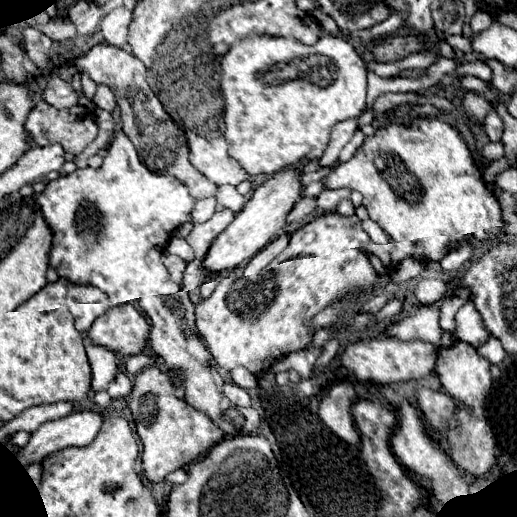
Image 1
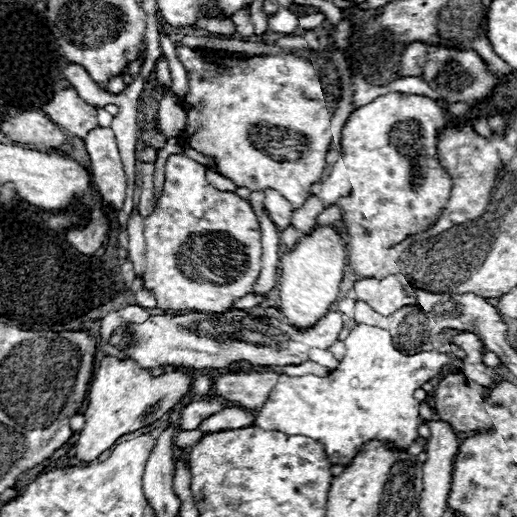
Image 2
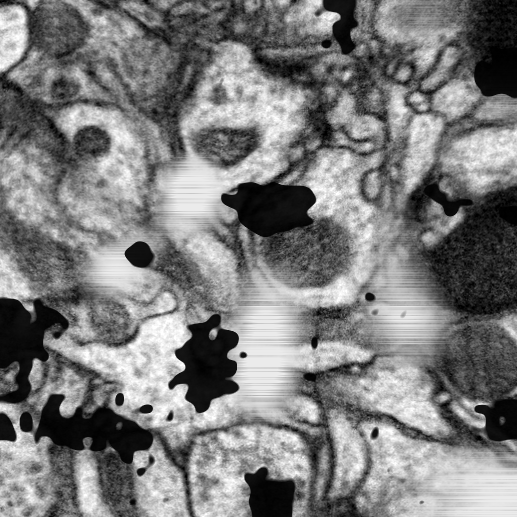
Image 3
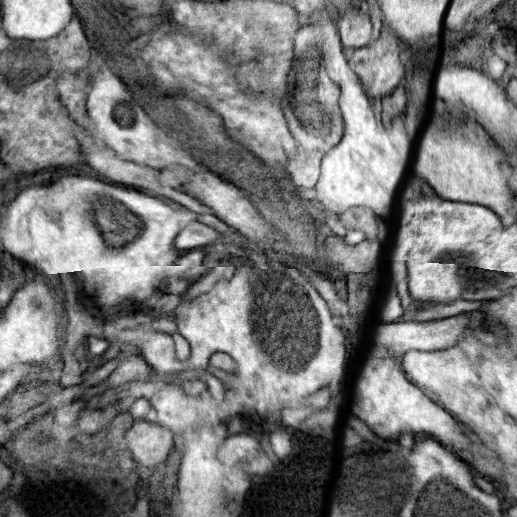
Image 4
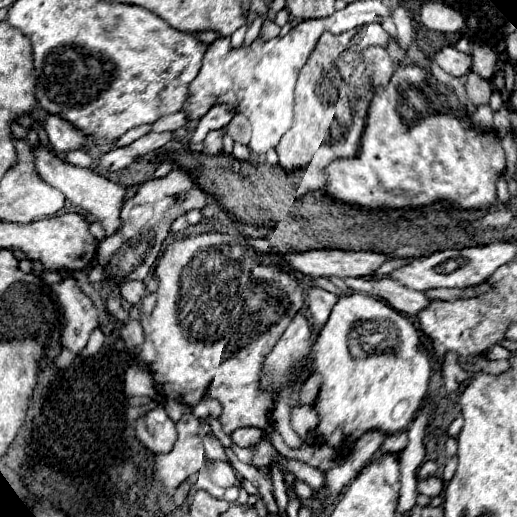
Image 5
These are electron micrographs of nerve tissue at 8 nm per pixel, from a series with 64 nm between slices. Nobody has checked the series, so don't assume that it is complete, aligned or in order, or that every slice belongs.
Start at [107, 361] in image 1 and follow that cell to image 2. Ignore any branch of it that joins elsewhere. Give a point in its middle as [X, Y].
[230, 418]

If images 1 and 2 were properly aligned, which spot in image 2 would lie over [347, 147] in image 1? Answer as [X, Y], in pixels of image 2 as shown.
[321, 180]

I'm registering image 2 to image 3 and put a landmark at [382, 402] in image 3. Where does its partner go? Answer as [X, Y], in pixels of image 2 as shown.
[128, 416]

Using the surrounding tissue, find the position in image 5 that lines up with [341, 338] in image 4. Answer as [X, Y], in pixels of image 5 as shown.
[175, 242]

